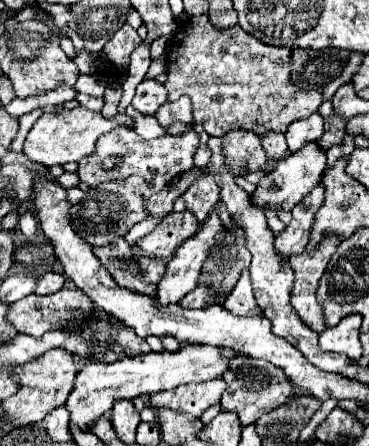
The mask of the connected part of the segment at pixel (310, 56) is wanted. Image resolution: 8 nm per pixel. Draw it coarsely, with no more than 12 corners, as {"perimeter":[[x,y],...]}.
{"perimeter":[[344,50],[292,52],[290,80],[322,90],[342,74]]}

